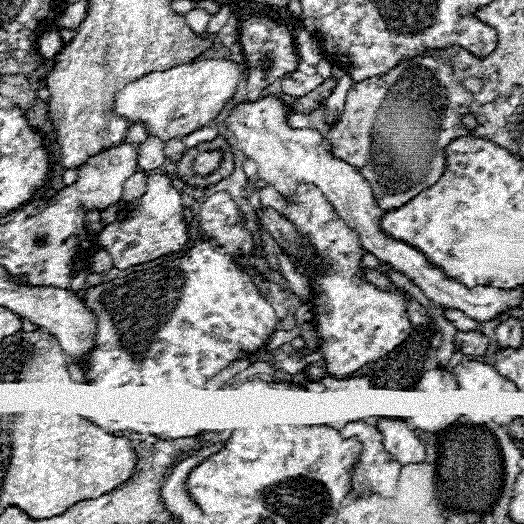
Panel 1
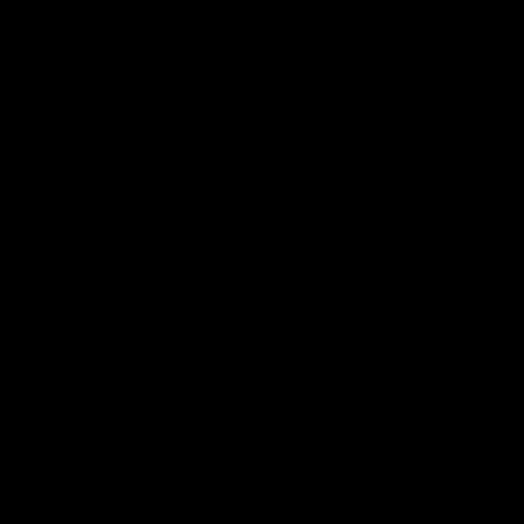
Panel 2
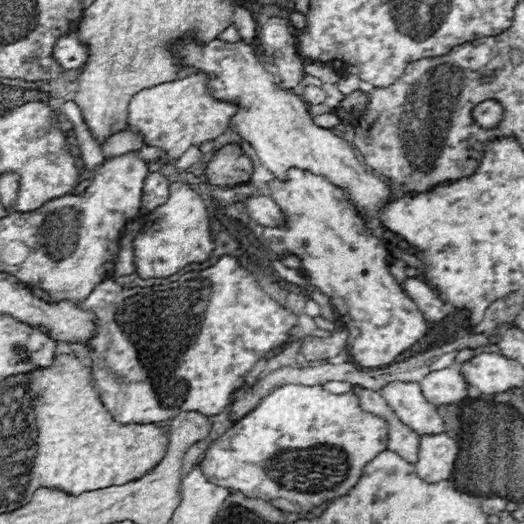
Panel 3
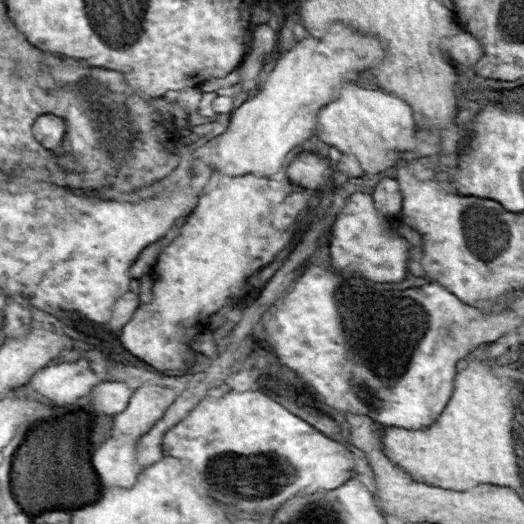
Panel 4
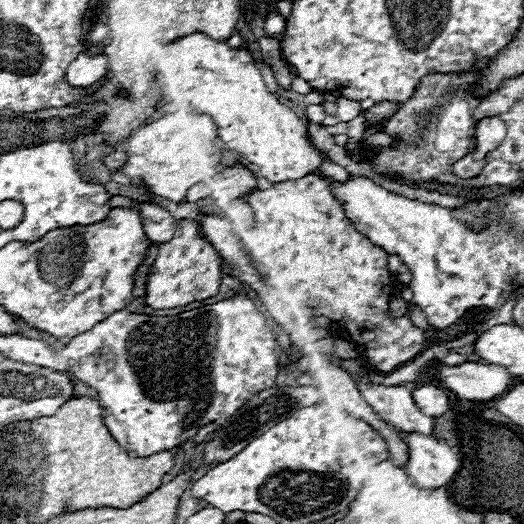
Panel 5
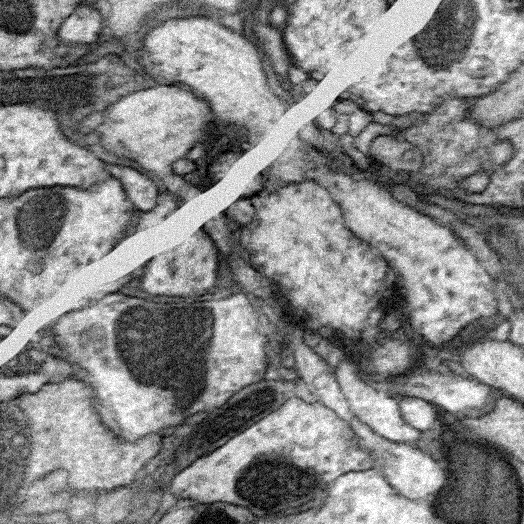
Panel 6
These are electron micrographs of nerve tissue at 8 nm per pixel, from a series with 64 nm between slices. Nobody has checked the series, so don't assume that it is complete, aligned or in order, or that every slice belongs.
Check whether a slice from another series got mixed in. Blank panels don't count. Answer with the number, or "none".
none

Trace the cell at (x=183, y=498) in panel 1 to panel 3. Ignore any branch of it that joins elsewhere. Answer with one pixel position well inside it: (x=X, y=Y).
(x=197, y=516)

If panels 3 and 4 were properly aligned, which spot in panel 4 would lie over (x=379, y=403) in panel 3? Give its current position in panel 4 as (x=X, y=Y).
(x=169, y=413)

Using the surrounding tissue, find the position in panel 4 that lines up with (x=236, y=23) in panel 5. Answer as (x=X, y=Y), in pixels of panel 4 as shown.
(x=297, y=11)

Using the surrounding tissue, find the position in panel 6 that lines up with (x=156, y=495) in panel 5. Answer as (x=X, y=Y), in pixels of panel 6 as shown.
(x=139, y=483)

